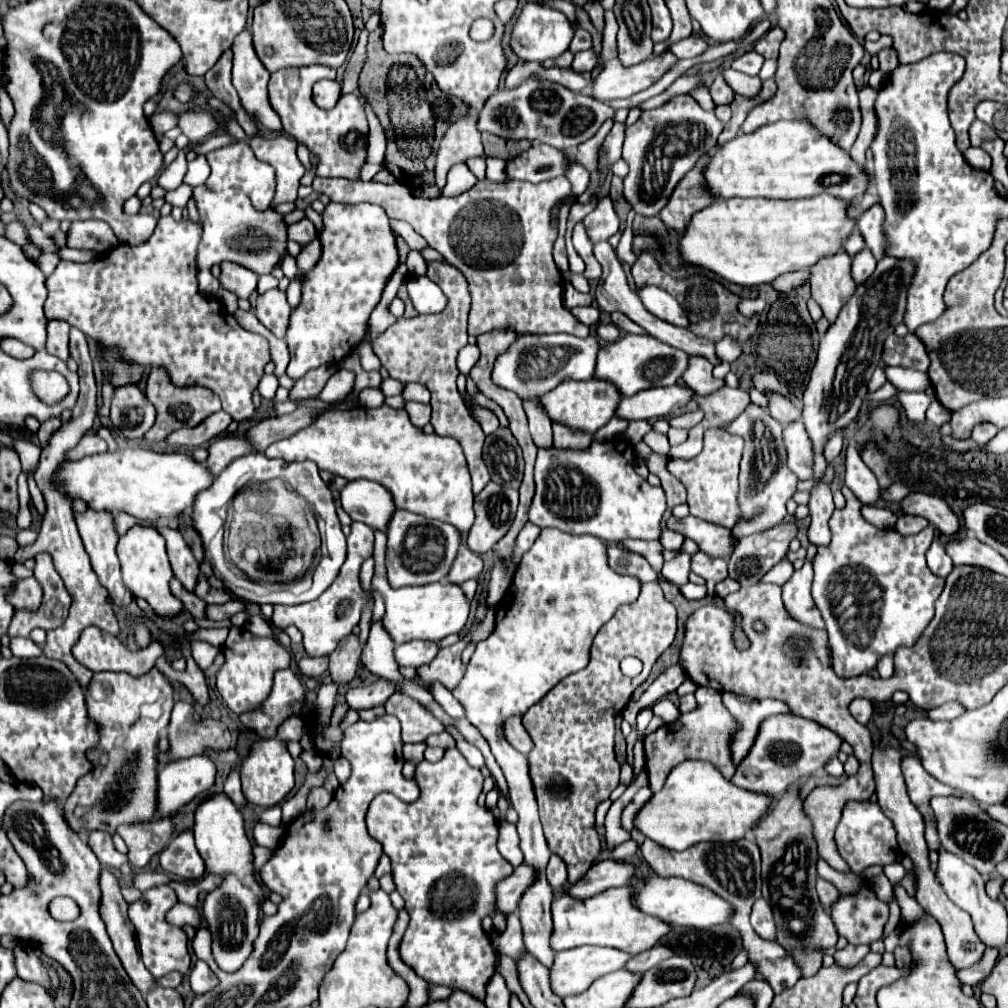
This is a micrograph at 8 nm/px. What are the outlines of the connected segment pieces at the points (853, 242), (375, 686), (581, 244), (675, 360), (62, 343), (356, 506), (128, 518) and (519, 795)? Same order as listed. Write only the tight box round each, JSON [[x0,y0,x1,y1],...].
[[844,231,864,257],[346,679,394,709],[572,223,598,267],[594,335,690,397],[46,319,70,361],[342,479,394,533],[116,511,146,535],[452,529,640,969]]

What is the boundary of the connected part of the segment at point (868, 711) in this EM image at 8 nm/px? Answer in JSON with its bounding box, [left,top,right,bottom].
[848,699,874,725]

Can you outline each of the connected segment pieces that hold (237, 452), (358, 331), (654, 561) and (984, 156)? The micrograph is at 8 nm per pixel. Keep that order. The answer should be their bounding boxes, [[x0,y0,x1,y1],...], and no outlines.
[[206,437,254,475],[286,203,398,379],[622,539,664,571],[964,147,992,171]]

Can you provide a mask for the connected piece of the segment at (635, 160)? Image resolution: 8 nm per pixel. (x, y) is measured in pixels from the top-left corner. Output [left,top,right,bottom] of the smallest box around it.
[622,95,724,215]

